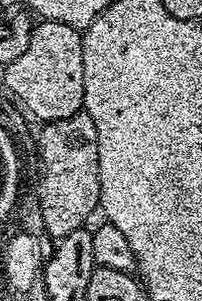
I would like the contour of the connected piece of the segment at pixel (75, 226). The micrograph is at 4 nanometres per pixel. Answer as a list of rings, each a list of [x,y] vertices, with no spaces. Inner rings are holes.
[[[79,111],[74,117],[62,117],[62,121],[50,121],[43,124],[39,128],[40,131],[40,163],[38,163],[39,170],[42,171],[42,181],[39,188],[39,196],[41,201],[42,221],[45,222],[45,233],[47,233],[53,240],[58,241],[62,237],[66,237],[70,233],[81,230],[85,226],[84,223],[92,214],[97,214],[100,206],[100,174],[98,173],[98,129],[94,129],[94,117],[90,117],[88,112]]]

